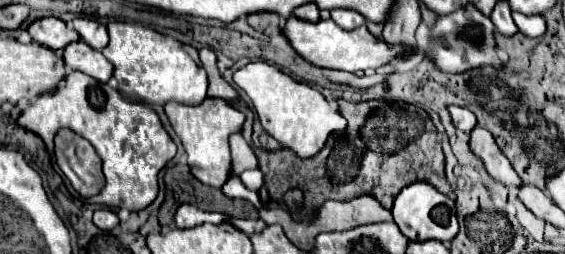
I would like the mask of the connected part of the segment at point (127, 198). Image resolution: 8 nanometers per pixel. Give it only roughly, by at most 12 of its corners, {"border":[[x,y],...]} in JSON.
{"border":[[71,72],[19,116],[53,148],[69,128],[107,182],[87,200],[131,212],[177,154],[153,108]]}

